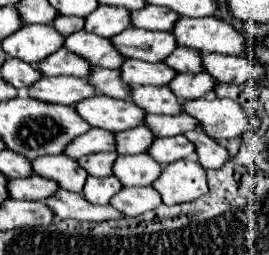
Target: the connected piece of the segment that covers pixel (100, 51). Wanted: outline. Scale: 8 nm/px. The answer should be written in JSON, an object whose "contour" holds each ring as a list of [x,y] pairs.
{"contour":[[[86,30],[70,34],[64,46],[74,54],[86,58],[90,64],[102,68],[120,68],[120,64],[126,60],[108,38],[100,38]]]}

